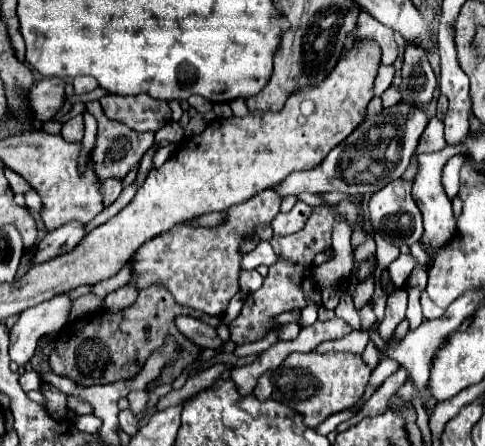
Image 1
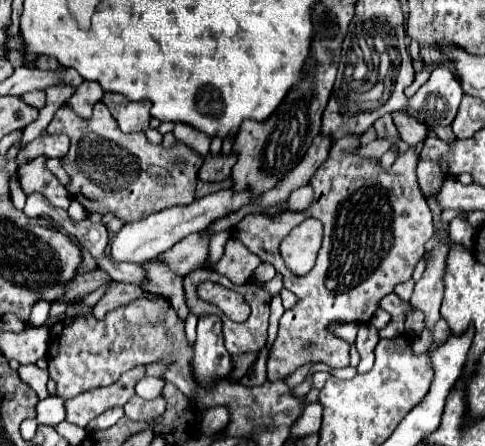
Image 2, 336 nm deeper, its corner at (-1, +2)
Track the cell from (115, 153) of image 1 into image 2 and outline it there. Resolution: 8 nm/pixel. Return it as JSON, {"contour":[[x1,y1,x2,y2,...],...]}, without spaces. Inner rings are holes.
{"contour":[[101,101,95,105,89,119,77,117,63,105,49,123,47,133,65,133,71,137,71,149,61,159,61,165,71,177,69,193,87,213,113,211,121,221,131,223,161,209,195,201,197,169,201,167,203,157,181,141,165,149,163,145,149,143,145,133,123,133]]}

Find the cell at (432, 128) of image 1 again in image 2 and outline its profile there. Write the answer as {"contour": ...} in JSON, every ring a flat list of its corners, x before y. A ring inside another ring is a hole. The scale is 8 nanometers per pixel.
{"contour":[[393,113,393,121,395,121,395,127,401,135,401,139,409,145,409,147,417,147,421,141,427,139,427,125,413,119,413,117,407,117,403,113]]}

